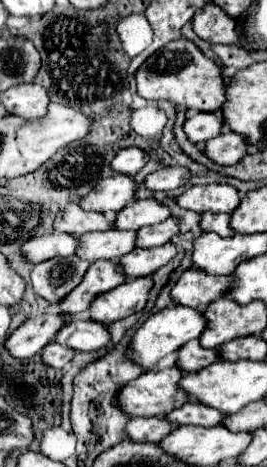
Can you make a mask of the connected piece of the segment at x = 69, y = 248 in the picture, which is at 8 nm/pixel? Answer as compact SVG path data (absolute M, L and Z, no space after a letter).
M53 231L49 235L29 239L21 249L21 257L25 257L27 263L35 265L35 263L53 259L53 257L73 255L75 251L77 251L77 241L73 235Z

